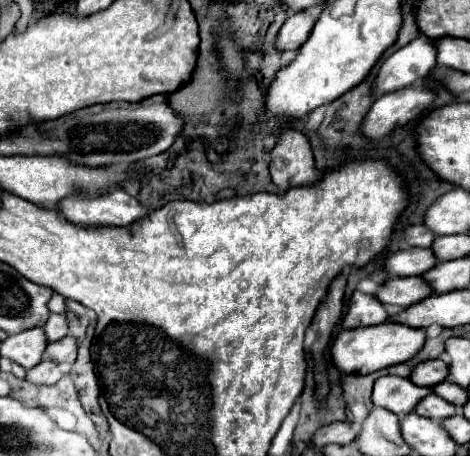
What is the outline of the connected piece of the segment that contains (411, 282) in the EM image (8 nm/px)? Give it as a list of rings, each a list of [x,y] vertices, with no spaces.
[[[392,277],[380,287],[376,297],[382,303],[410,307],[430,295],[434,295],[434,289],[422,277]]]

